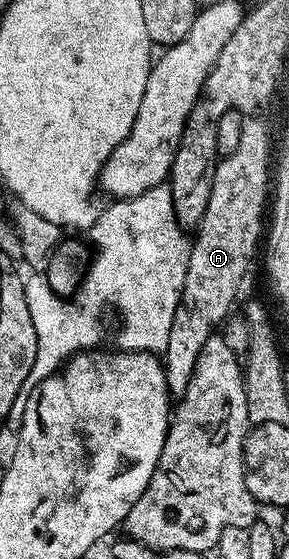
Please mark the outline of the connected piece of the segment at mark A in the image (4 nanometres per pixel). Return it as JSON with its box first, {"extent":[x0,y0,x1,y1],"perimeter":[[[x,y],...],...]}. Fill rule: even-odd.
{"extent":[163,115,273,399],"perimeter":[[[249,115],[244,118],[237,149],[218,160],[206,213],[197,226],[199,233],[194,234],[192,240],[181,301],[170,327],[169,343],[163,352],[167,391],[175,399],[185,393],[205,341],[218,330],[217,325],[230,316],[230,309],[251,263],[250,258],[263,237],[265,205],[268,206],[271,191],[269,167],[272,168],[273,157],[271,161],[269,129],[258,117]]]}

